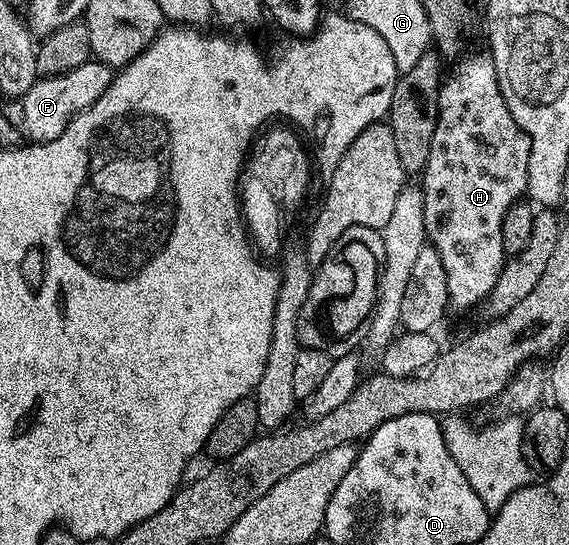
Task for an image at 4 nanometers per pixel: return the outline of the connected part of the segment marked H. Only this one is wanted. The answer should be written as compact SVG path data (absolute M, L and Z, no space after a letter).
M490 53L471 54L458 59L451 67L451 75L449 73L442 79L442 86L439 90L439 114L436 116L436 128L432 134L431 147L429 148L429 156L427 163L421 173L421 189L424 198L424 216L425 216L425 232L427 233L426 241L441 256L441 260L445 264L445 280L447 281L447 301L450 309L454 310L471 310L475 305L486 303L488 296L493 292L493 288L497 284L497 280L501 276L505 265L505 251L503 249L503 225L507 219L507 214L511 211L512 206L520 201L519 197L527 194L527 165L529 164L529 152L531 145L529 144L529 136L522 128L515 123L513 116L509 112L509 108L503 99L503 93L499 87L497 80L497 72L495 71L495 62L491 59Z

